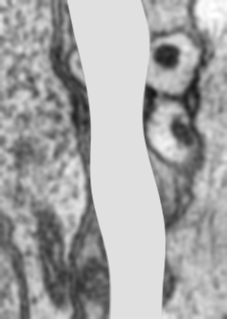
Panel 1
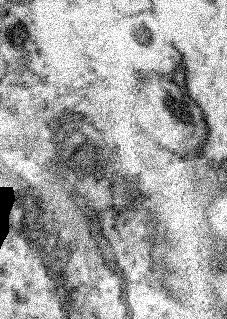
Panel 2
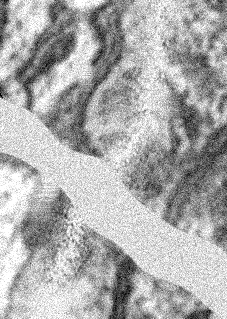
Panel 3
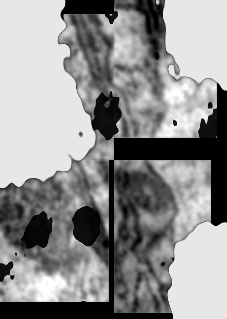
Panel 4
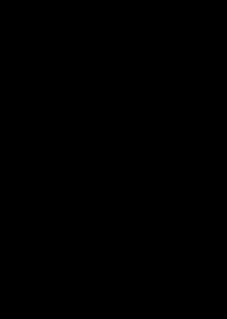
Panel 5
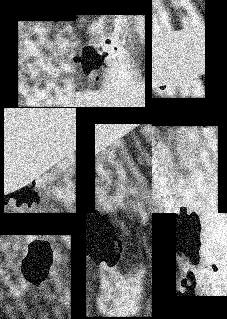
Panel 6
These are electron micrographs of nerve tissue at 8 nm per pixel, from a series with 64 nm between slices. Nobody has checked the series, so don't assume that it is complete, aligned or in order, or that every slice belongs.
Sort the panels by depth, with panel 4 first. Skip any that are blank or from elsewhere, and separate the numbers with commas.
4, 6, 1, 2, 3

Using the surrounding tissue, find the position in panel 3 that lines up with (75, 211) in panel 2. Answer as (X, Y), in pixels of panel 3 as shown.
(202, 164)

